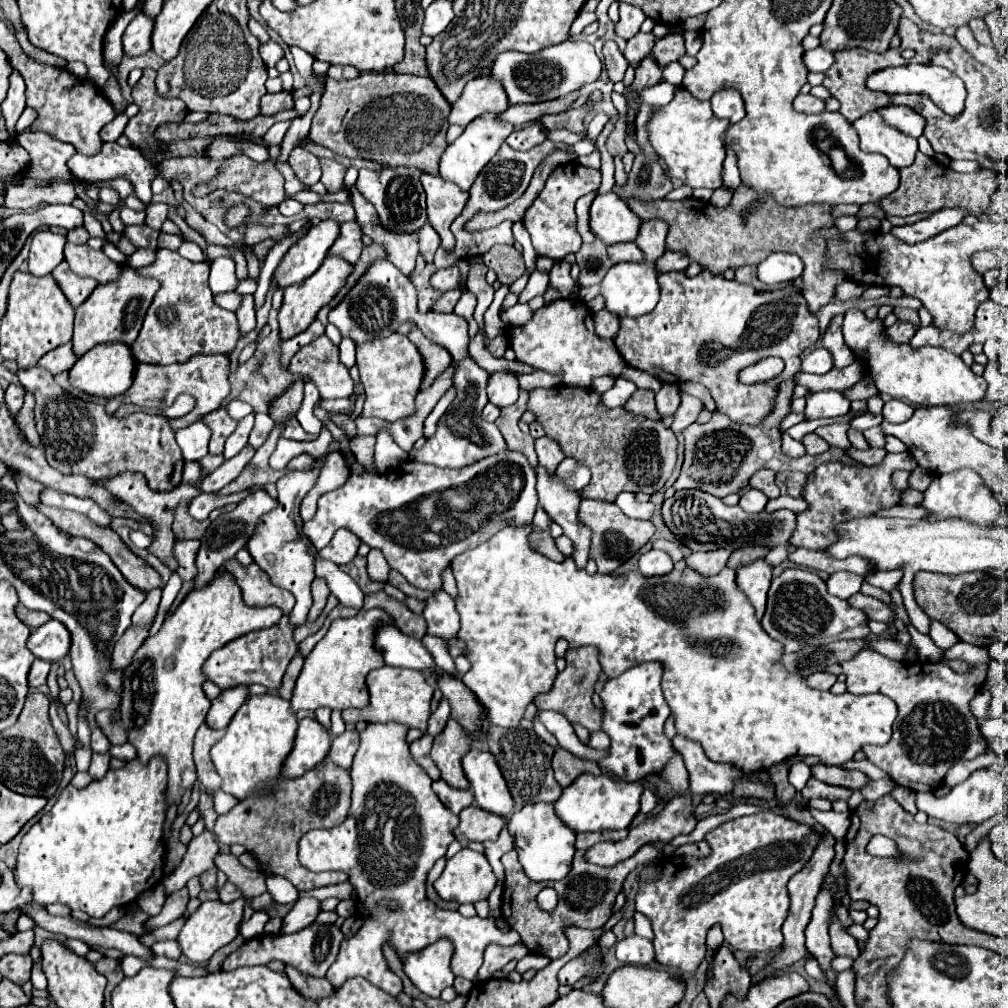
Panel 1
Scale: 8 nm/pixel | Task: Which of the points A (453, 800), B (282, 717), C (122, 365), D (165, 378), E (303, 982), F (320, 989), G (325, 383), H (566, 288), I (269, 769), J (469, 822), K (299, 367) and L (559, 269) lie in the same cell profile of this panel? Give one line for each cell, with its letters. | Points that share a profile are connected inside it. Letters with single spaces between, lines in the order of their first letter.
A
B I
C
D
E F
G K
H L
J

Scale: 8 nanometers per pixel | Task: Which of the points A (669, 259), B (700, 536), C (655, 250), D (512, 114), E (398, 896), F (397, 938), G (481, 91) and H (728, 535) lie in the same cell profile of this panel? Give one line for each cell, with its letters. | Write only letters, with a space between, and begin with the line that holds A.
A
B H
C
D
E F
G

